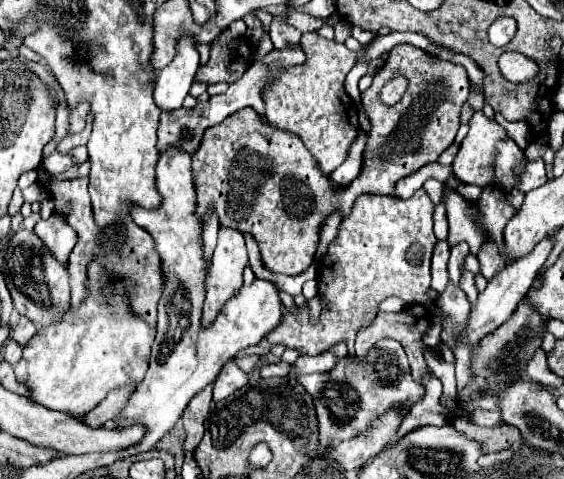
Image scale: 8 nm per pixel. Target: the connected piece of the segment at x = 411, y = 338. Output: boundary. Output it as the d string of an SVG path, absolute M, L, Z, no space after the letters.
M409 305L409 307L405 307L405 309L399 311L399 313L379 313L379 315L373 319L371 325L367 325L365 329L361 329L361 331L357 333L355 353L357 353L357 357L365 357L365 355L375 347L377 341L387 339L387 337L397 339L397 341L405 347L405 353L407 353L407 357L409 357L409 365L411 365L411 375L413 375L413 379L415 379L417 383L423 383L423 375L431 375L431 373L433 373L433 371L429 369L427 361L425 361L425 353L431 351L437 359L441 359L441 353L439 353L437 349L425 345L425 341L423 341L423 337L425 337L425 333L429 331L429 327L431 327L431 319L429 319L429 311L425 309L425 305Z

